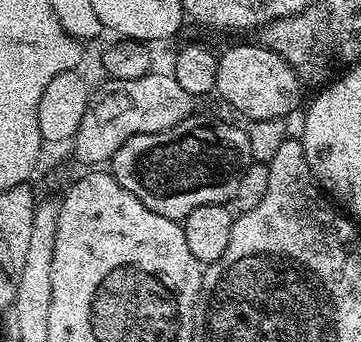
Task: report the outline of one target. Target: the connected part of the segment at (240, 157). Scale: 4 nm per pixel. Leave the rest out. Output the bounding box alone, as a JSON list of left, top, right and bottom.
[110,115,253,222]

